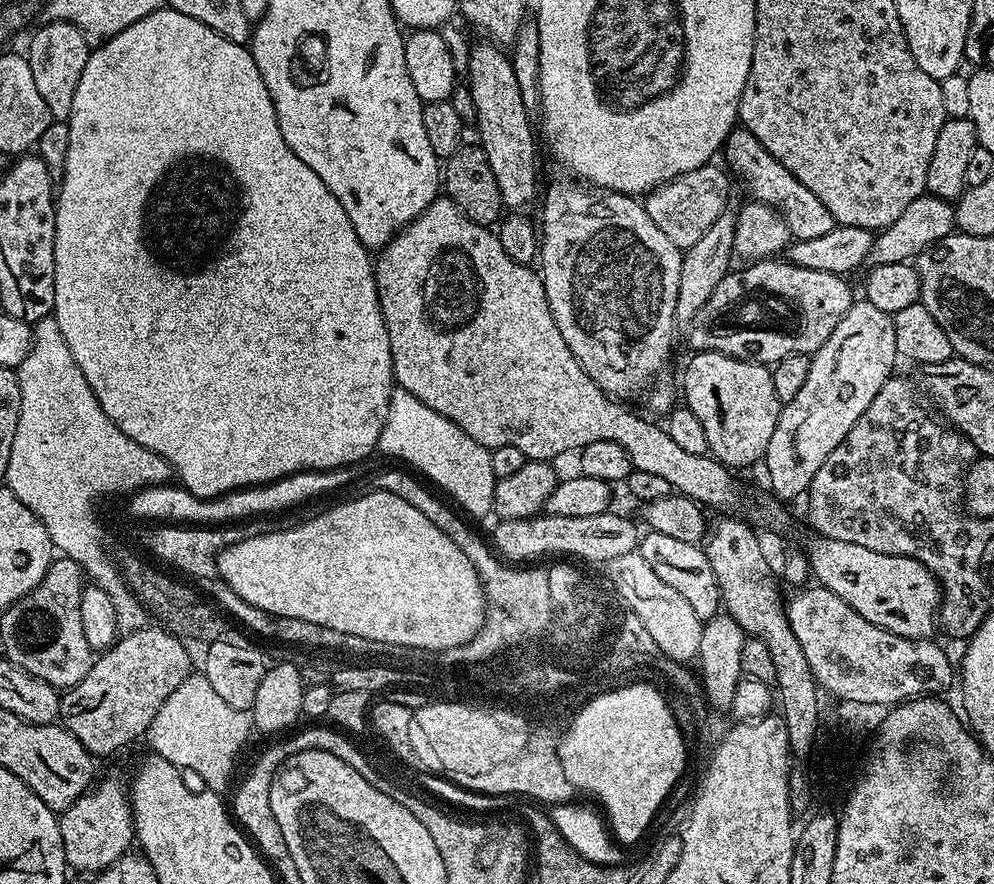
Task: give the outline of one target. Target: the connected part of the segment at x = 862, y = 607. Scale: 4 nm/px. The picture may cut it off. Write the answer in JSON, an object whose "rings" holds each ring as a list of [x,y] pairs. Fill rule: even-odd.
{"rings":[[[816,536],[806,545],[808,567],[819,587],[829,588],[838,598],[845,600],[866,622],[890,630],[902,638],[923,640],[938,628],[938,613],[942,607],[940,583],[914,558],[878,554],[866,546],[854,546],[835,536]]]}

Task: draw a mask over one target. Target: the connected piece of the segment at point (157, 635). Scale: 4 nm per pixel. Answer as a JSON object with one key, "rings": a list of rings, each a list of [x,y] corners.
{"rings":[[[145,626],[125,631],[111,648],[99,653],[90,666],[90,674],[82,678],[73,688],[67,689],[60,698],[60,720],[63,727],[93,758],[112,756],[124,748],[136,736],[136,728],[146,730],[154,722],[158,710],[178,690],[178,686],[193,671],[192,660],[188,657],[189,645],[176,633],[163,626]]]}

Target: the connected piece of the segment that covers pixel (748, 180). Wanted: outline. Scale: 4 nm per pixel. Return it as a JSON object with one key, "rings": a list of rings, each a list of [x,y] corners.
{"rings":[[[742,126],[737,127],[728,136],[722,156],[728,159],[727,167],[744,179],[744,184],[752,195],[749,197],[753,201],[768,204],[782,214],[792,240],[818,238],[822,234],[830,234],[830,230],[836,228],[834,214],[826,210],[826,205],[812,191],[806,190],[806,186],[802,186],[802,182],[798,182],[798,178],[794,178],[794,174],[790,174],[790,170],[786,170],[786,166],[782,166],[782,162],[778,162],[774,154],[770,154],[762,147],[758,138],[754,138],[754,134],[750,134]]]}

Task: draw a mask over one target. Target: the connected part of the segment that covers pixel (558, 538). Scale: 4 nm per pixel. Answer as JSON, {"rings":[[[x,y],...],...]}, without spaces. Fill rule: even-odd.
{"rings":[[[609,510],[607,512],[603,512],[602,514],[593,514],[590,518],[566,518],[565,516],[549,516],[547,514],[537,514],[529,517],[528,519],[522,520],[503,520],[501,519],[496,529],[493,530],[492,536],[490,535],[491,543],[494,545],[495,551],[499,553],[501,557],[507,558],[509,561],[512,559],[512,562],[532,562],[535,556],[552,556],[555,552],[561,552],[561,557],[564,558],[574,558],[570,556],[577,556],[580,560],[593,560],[594,563],[600,564],[600,566],[607,565],[608,561],[613,560],[614,558],[618,558],[622,554],[630,554],[631,552],[637,551],[638,545],[640,543],[640,538],[642,535],[641,529],[636,529],[636,524],[632,520],[627,520],[624,516],[619,516],[616,513],[616,510]]]}

